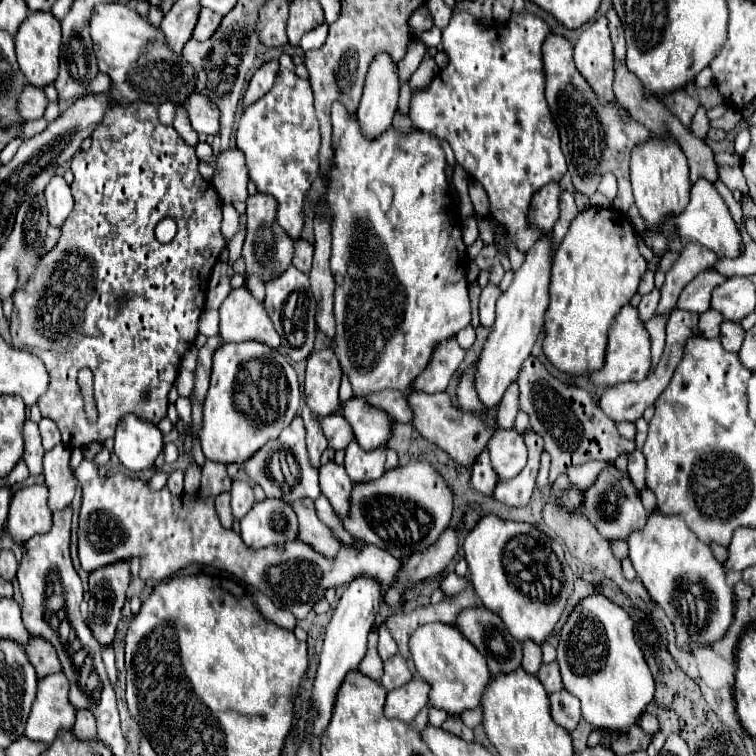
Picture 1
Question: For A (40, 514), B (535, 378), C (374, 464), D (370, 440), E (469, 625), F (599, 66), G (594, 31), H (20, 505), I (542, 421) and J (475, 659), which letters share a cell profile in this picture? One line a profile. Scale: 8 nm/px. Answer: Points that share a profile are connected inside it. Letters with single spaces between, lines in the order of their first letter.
A H
B I
C
D
E
F G
J

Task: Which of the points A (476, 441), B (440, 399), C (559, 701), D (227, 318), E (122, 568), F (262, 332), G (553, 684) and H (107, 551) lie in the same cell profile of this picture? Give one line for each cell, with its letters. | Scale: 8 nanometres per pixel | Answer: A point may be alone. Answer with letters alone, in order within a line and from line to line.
A B
C
D F
E
G
H

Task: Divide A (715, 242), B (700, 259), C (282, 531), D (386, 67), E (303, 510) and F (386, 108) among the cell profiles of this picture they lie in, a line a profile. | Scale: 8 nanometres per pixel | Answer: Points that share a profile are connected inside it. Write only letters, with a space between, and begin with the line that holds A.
A
B
C
D F
E

